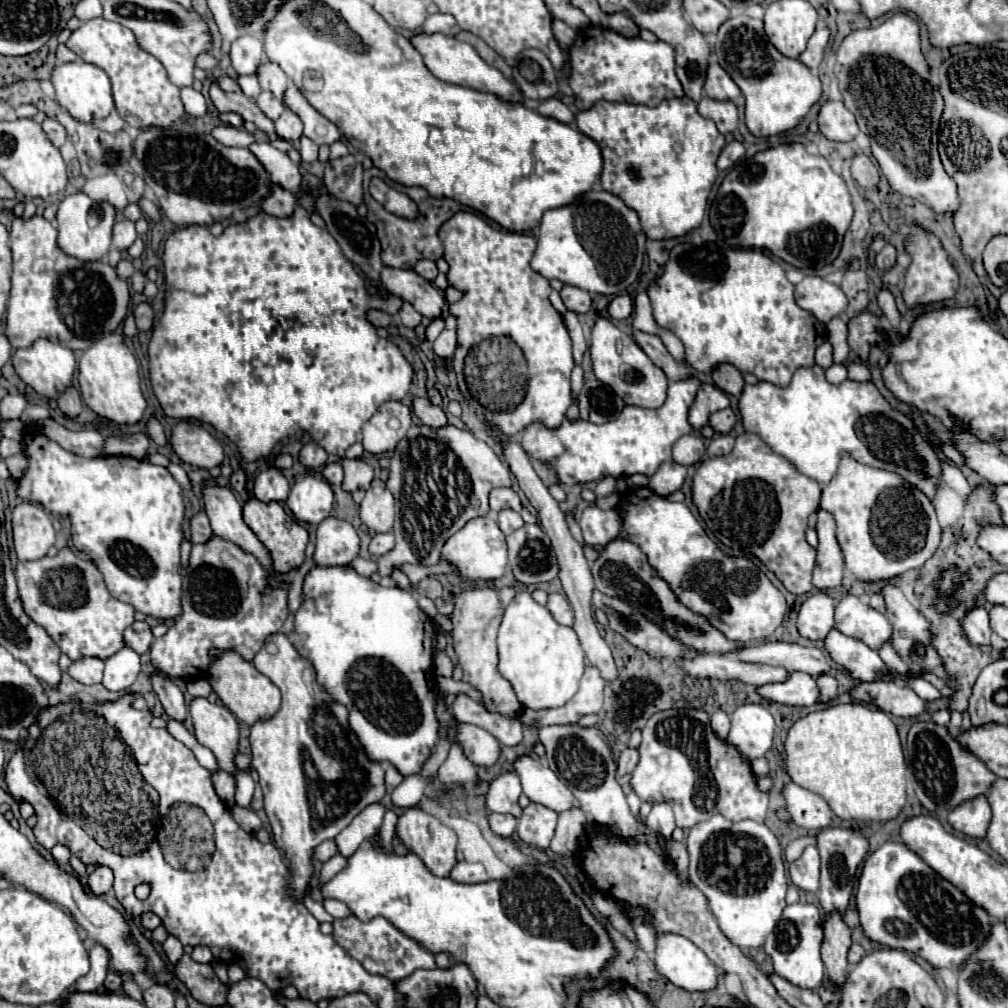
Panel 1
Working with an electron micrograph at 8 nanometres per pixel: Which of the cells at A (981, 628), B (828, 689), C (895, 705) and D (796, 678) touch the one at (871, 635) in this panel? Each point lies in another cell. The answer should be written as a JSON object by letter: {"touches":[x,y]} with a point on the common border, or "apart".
{"A":"apart","B":"apart","C":"apart","D":"apart"}

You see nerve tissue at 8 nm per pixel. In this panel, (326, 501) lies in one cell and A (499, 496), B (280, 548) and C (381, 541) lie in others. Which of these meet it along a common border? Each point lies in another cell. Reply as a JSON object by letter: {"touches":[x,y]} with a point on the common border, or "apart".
{"A":"apart","B":{"touches":[290,514]},"C":"apart"}

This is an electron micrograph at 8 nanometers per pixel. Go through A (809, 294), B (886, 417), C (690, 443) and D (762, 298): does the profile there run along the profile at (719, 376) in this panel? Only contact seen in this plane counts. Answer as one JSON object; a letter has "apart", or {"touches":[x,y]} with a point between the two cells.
{"A":"apart","B":{"touches":[740,392]},"C":"apart","D":{"touches":[726,362]}}

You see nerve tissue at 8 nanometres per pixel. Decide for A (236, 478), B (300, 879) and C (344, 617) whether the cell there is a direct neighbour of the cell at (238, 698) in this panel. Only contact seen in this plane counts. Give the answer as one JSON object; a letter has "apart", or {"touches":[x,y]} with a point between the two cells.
{"A":"apart","B":{"touches":[273,684]},"C":"apart"}

